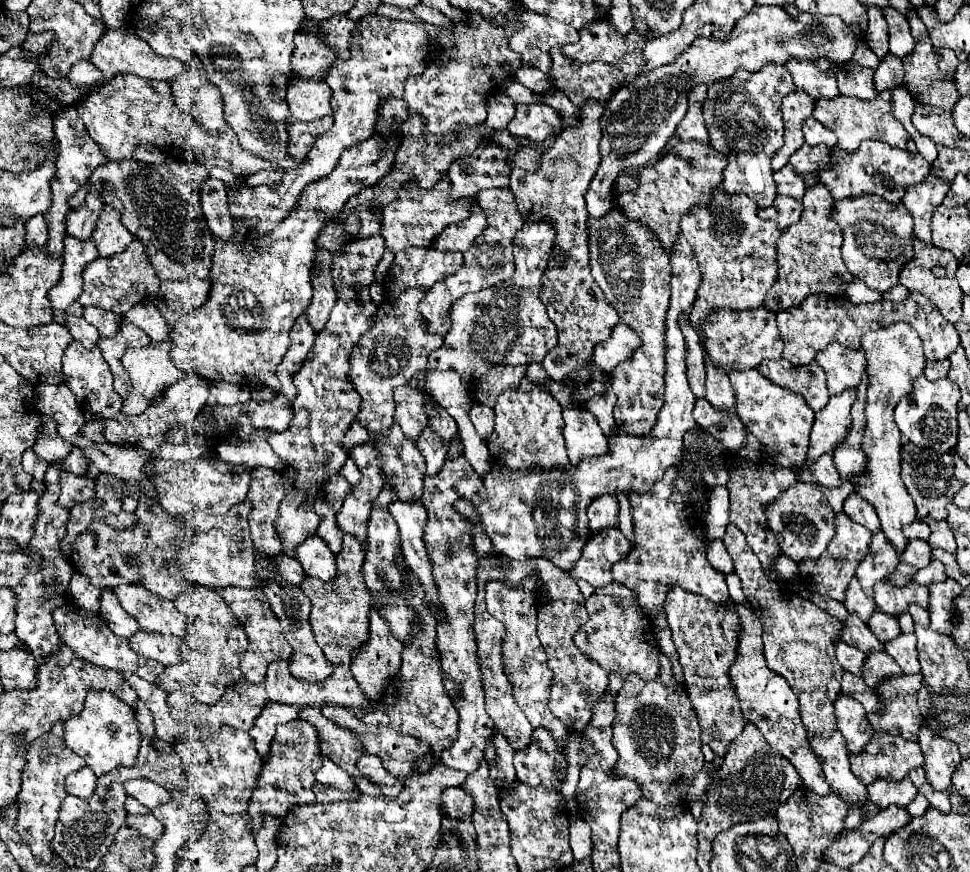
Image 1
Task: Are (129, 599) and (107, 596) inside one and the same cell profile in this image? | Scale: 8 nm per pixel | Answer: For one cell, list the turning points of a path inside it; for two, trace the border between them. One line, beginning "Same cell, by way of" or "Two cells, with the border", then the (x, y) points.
Two cells, with the border (112, 589), (113, 592), (116, 594), (116, 597), (118, 598), (120, 605), (140, 624), (140, 627), (142, 627), (143, 630)

